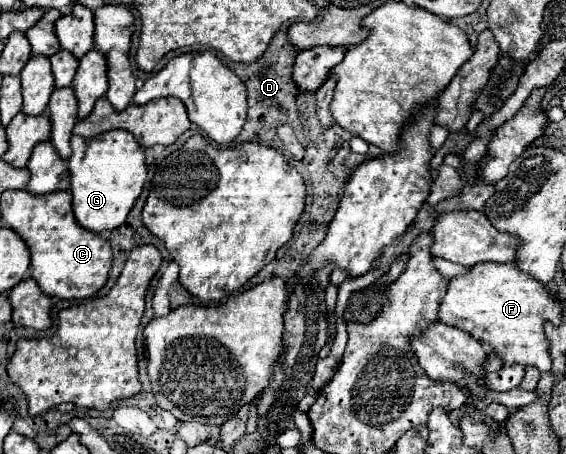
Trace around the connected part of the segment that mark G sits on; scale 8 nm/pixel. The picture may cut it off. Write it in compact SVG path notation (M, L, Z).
M109 130L95 138L71 136L71 148L73 156L69 158L69 190L73 194L73 212L79 226L89 228L91 232L103 232L121 226L145 184L147 168L141 146L129 132Z

